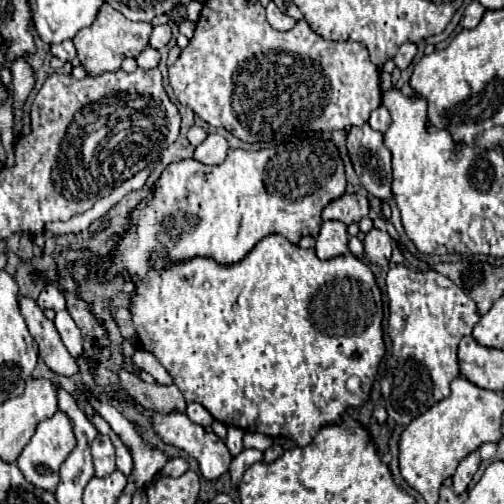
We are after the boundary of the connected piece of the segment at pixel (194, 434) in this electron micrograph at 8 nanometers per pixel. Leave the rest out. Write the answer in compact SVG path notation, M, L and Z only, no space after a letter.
M150 412L152 420L154 420L154 430L160 434L160 438L166 442L166 444L172 444L172 446L178 446L182 450L186 450L192 458L198 460L200 464L200 472L206 480L216 480L222 472L228 470L230 462L232 462L232 456L226 448L226 444L214 434L214 432L208 432L206 428L202 428L200 424L194 424L190 422L190 418L182 412L172 412L172 414L156 414L156 412Z

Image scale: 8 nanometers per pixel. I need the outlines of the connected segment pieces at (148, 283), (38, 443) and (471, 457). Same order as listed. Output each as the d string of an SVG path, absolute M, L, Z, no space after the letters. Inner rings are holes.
M270 234L260 244L256 244L250 254L232 266L220 266L214 260L208 258L192 258L184 260L180 264L170 266L162 272L162 276L156 276L154 270L150 270L148 280L140 282L134 288L132 298L132 314L134 314L134 328L138 332L138 346L152 352L158 362L168 370L168 374L174 378L174 384L182 390L186 402L200 402L218 422L226 426L242 428L244 432L262 432L272 438L290 438L298 446L310 444L312 438L326 426L342 424L342 414L348 410L348 406L360 406L366 402L374 378L378 374L378 366L386 354L386 346L382 340L382 318L384 318L384 304L382 294L376 284L376 278L372 270L358 260L354 254L342 254L330 260L320 260L312 248L300 248L292 242L288 242L282 234ZM352 374L358 374L362 380L362 394L352 396L344 388L346 378Z
M56 412L52 418L40 422L34 430L34 436L30 438L30 442L24 446L24 450L18 456L18 468L22 472L22 476L34 484L36 488L54 492L58 486L58 470L62 466L62 462L68 458L68 454L72 452L72 448L76 446L76 438L72 432L72 422L68 420L68 416L64 416L64 412Z
M478 450L472 452L472 454L468 454L466 458L462 458L456 474L452 476L452 480L454 480L454 492L456 494L462 494L468 488L468 484L470 484L472 476L476 474L478 466L480 466L480 452Z

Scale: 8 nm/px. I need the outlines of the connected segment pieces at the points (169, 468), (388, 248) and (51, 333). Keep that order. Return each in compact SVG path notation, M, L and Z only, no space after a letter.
M172 458L172 460L170 460L166 466L164 466L162 474L182 476L186 470L188 470L188 462L186 462L186 458Z
M372 228L366 238L364 238L364 254L366 260L384 268L388 266L390 260L390 252L392 252L392 238L386 230L376 230Z
M18 296L18 304L32 338L38 342L40 358L46 362L46 366L60 376L74 376L78 370L78 364L62 344L62 338L54 322L44 316L36 300L28 296Z

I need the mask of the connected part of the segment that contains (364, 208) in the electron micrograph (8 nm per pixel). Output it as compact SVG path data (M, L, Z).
M345 193L322 210L322 220L340 220L344 224L360 222L369 212L368 199L361 194Z

